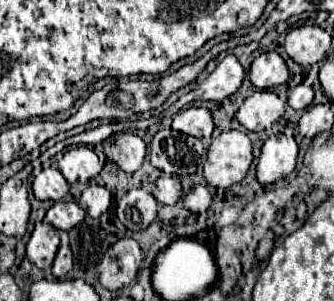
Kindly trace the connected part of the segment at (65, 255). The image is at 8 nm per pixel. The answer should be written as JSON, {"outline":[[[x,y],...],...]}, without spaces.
{"outline":[[[61,232],[61,246],[57,250],[57,256],[53,260],[53,276],[65,278],[65,274],[73,267],[74,255],[69,248],[69,238],[67,232]]]}

